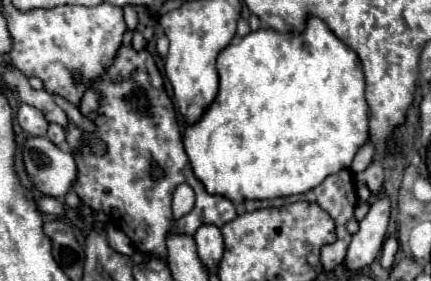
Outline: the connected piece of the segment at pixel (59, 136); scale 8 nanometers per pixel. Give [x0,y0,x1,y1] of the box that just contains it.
[48,124,66,146]

